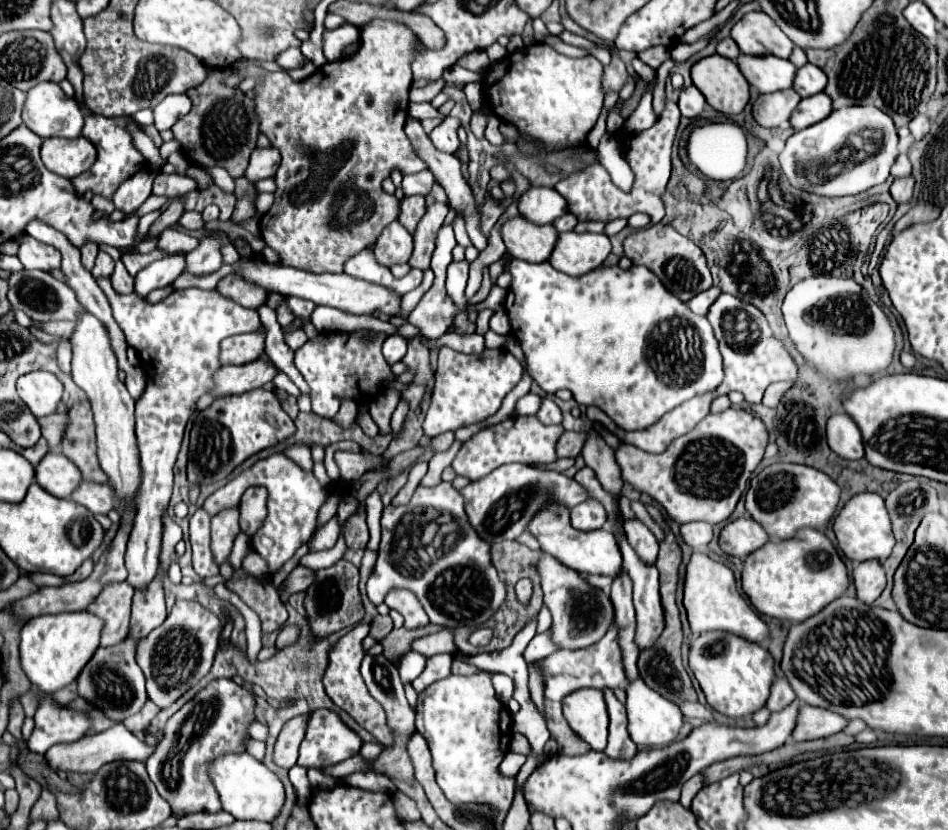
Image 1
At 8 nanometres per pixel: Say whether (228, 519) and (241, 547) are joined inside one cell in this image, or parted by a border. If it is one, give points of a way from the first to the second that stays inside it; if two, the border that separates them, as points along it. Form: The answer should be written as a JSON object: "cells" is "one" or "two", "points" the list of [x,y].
{"cells":"two","points":[[229,558],[232,552],[232,547],[235,538],[241,530]]}

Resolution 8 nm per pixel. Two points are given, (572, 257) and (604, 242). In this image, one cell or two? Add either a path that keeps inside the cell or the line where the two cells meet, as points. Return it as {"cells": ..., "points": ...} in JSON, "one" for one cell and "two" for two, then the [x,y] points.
{"cells":"one","points":[[587,246]]}

